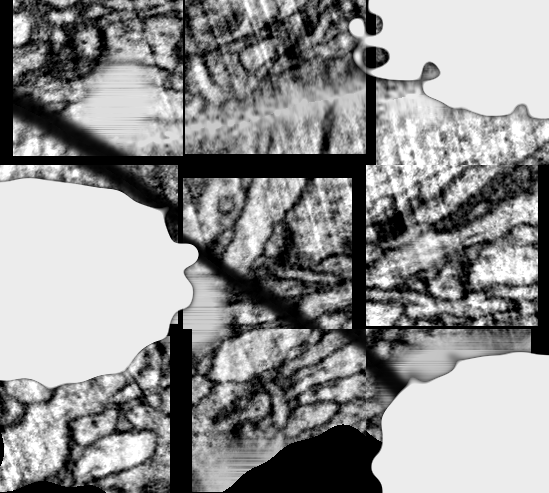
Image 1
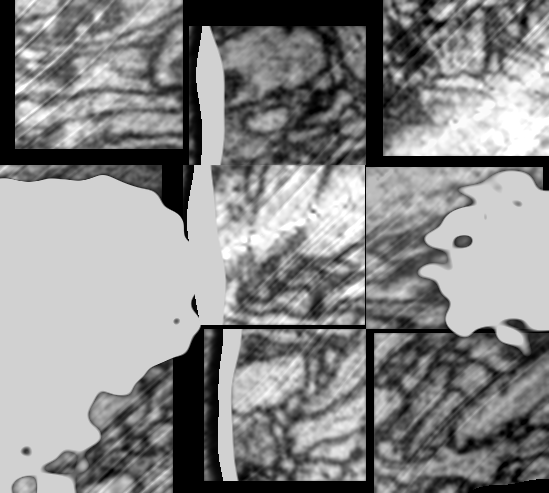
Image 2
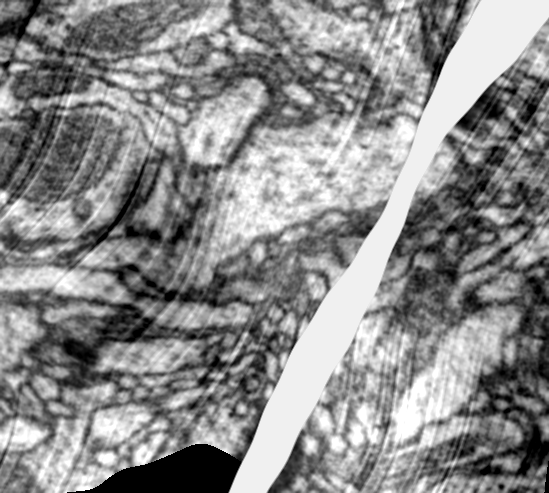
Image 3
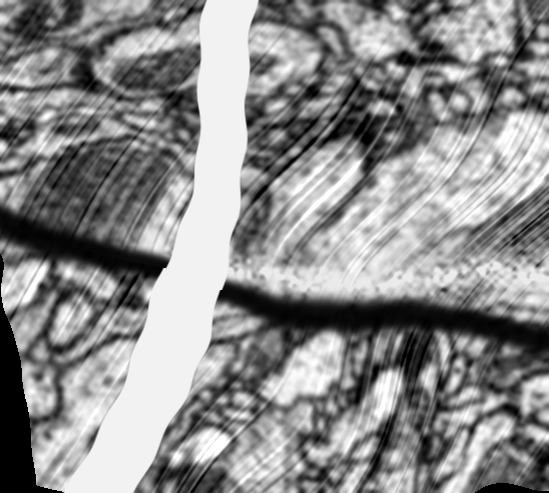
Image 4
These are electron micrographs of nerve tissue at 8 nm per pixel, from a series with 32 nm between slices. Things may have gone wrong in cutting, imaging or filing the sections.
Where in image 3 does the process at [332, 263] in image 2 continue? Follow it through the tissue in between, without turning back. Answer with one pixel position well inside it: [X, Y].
[259, 254]

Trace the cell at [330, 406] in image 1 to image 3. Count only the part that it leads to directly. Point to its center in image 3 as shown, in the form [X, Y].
[144, 454]

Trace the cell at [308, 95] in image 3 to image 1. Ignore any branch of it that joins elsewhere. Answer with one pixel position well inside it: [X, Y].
[342, 43]

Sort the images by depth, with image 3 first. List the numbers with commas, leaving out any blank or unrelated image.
3, 4, 2, 1

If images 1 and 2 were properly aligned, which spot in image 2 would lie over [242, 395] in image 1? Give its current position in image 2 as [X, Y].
[246, 431]

